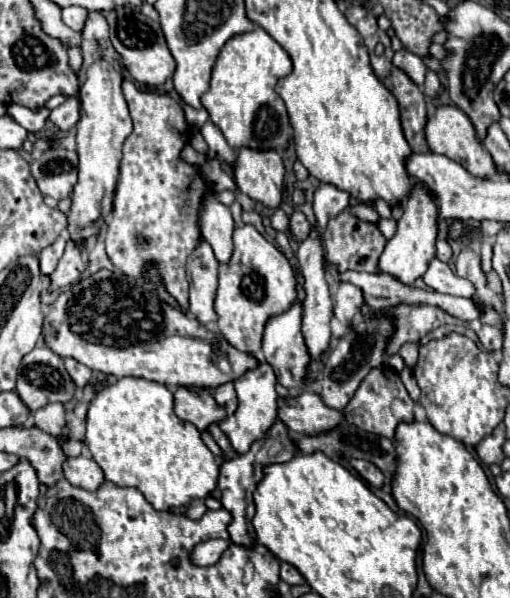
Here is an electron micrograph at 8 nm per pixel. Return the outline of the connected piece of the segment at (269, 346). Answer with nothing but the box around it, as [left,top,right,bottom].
[262,298,306,392]

